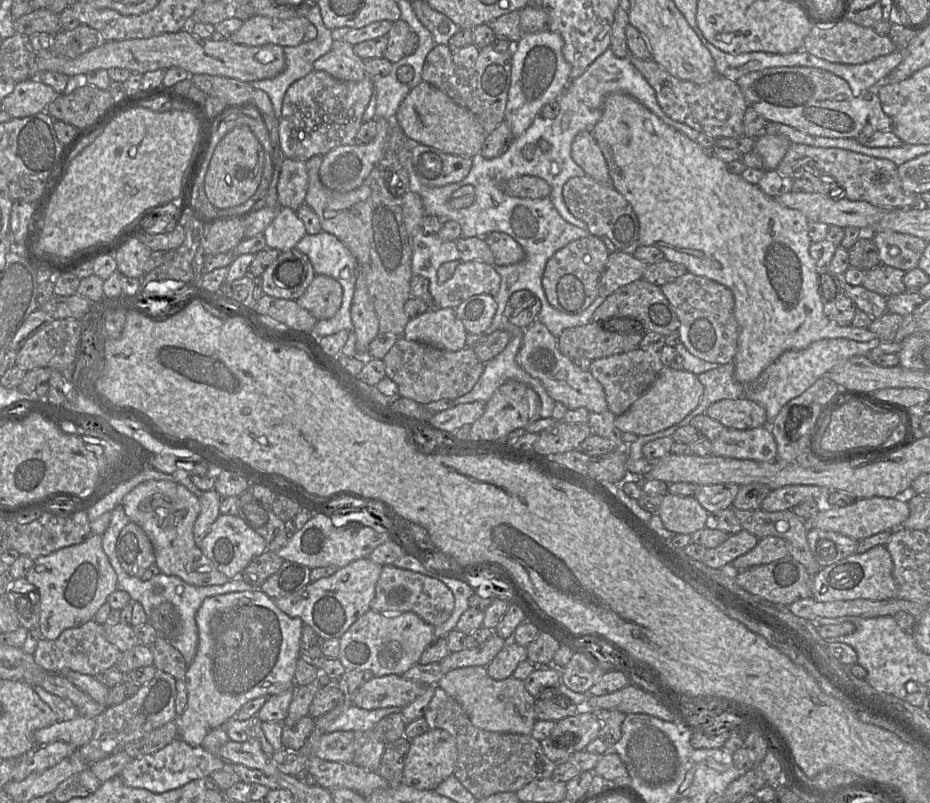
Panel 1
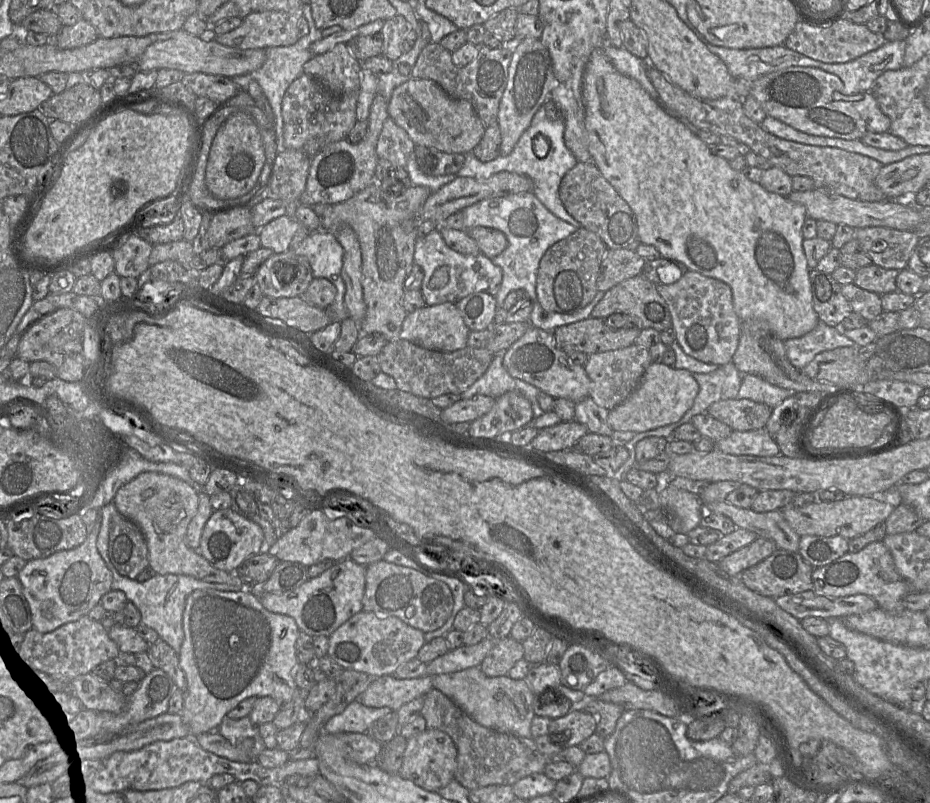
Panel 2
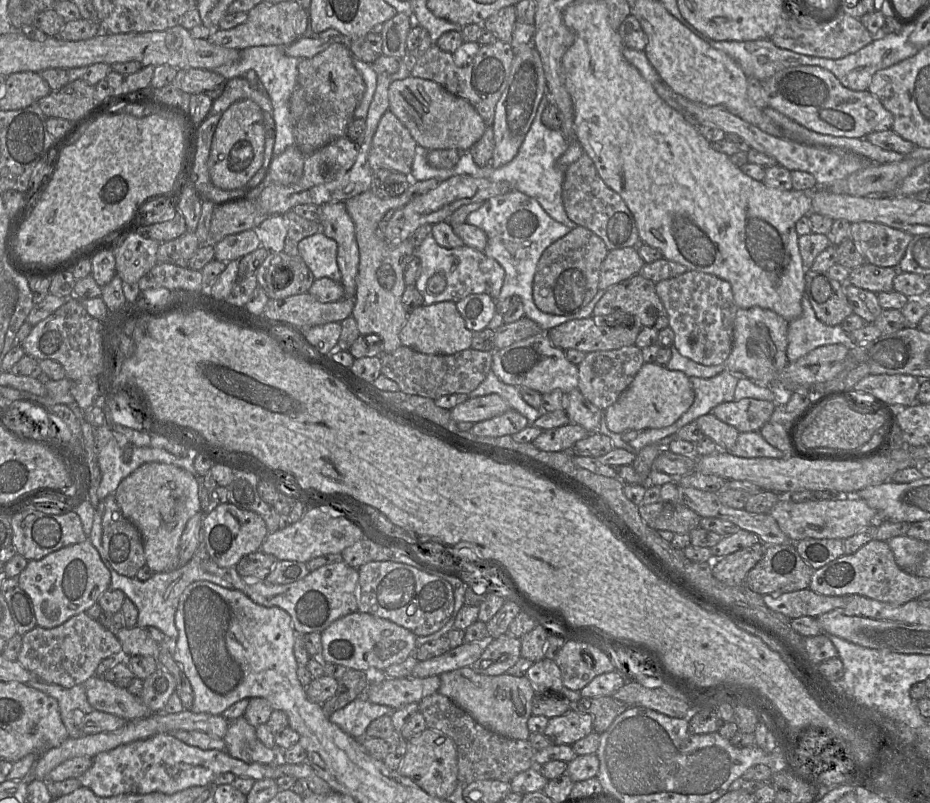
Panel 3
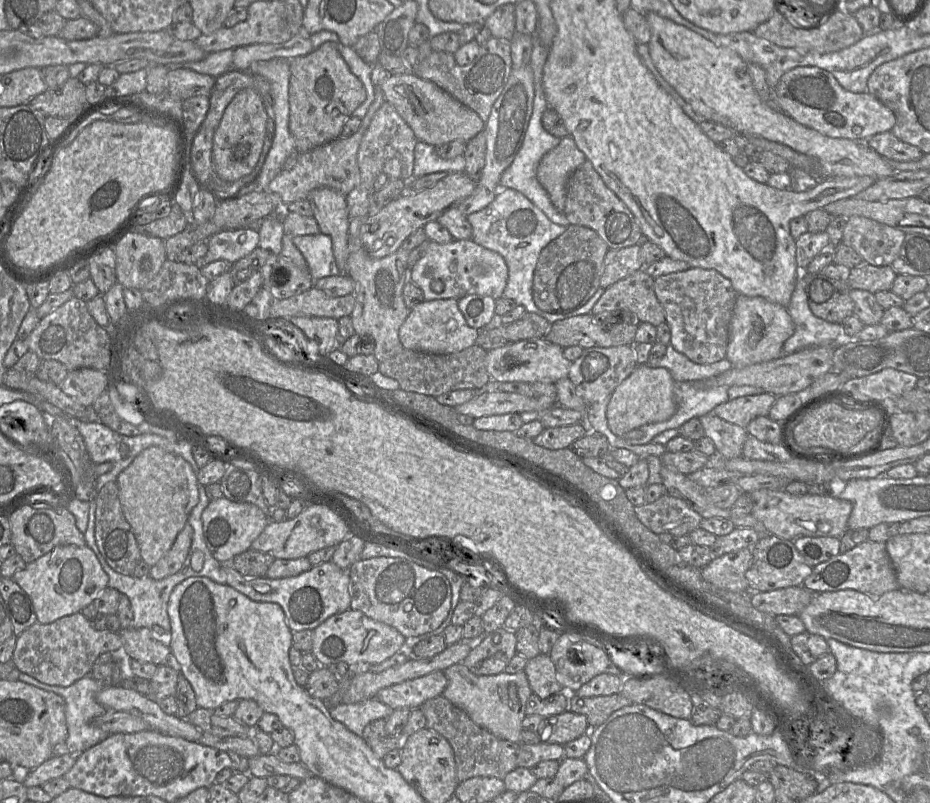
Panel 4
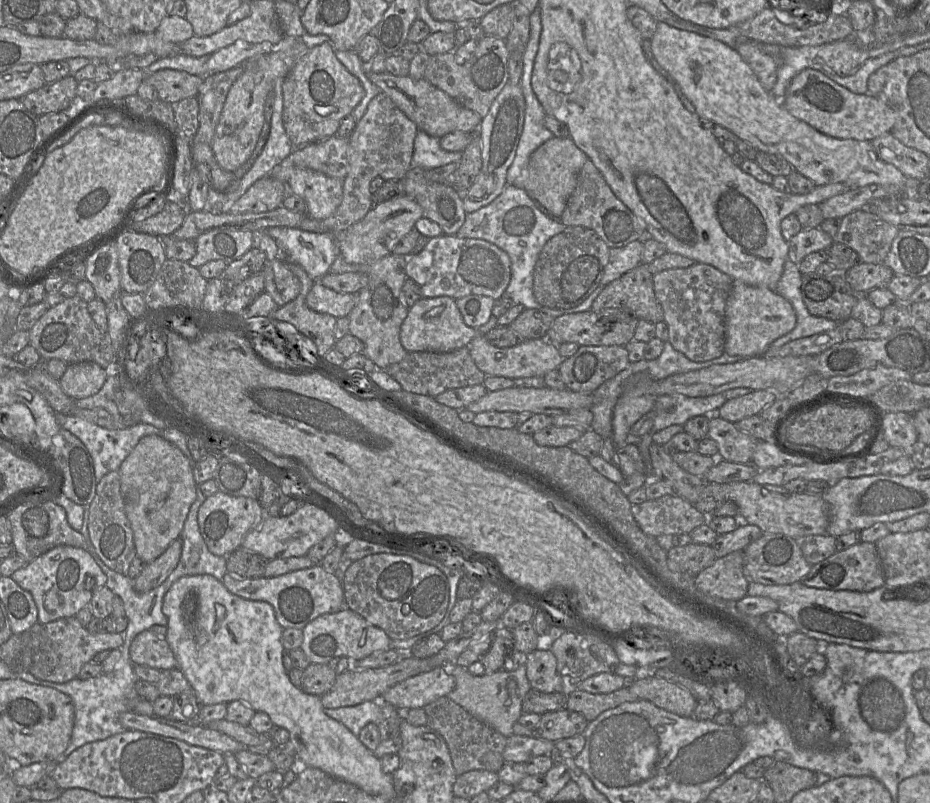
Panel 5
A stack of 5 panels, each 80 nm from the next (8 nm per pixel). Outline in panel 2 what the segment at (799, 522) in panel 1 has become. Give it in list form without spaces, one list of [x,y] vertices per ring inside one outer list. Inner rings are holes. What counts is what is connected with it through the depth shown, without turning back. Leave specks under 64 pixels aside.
[[[726,501],[703,504],[706,511],[730,518],[738,528],[754,532],[758,537],[773,540],[778,548],[798,552],[800,535],[788,524],[780,510],[755,512]]]

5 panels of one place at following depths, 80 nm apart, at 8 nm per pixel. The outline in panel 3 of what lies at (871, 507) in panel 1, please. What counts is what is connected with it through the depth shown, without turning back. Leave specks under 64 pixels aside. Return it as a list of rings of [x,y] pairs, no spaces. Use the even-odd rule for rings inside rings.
[[[837,495],[834,499],[810,499],[804,502],[794,502],[782,496],[769,514],[792,542],[805,538],[845,540],[877,521],[877,512],[854,495]]]

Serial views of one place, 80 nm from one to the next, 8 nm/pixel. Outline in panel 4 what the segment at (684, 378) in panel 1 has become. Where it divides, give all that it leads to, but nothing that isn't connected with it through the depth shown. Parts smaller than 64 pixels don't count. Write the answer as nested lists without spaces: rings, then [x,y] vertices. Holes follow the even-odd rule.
[[[646,364],[637,365],[611,395],[606,409],[609,429],[615,435],[623,437],[624,434],[643,425],[670,419],[676,411],[674,384],[675,381],[666,368],[653,368]]]

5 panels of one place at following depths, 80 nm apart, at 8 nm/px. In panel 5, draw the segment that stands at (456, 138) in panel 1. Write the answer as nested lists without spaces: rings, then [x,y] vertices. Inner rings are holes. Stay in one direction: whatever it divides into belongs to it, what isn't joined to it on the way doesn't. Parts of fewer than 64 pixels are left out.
[[[367,70],[367,77],[385,93],[419,130],[440,139],[452,132],[477,133],[482,118],[451,98],[428,80],[413,79],[409,75],[396,76],[388,72],[375,73]]]

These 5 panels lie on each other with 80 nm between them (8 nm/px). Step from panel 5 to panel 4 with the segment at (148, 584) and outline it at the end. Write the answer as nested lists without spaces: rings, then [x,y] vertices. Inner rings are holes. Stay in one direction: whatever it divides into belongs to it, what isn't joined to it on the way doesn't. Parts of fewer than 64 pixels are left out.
[[[190,524],[178,534],[170,550],[153,566],[150,567],[149,576],[160,580],[177,573],[187,558],[193,538],[193,528]]]

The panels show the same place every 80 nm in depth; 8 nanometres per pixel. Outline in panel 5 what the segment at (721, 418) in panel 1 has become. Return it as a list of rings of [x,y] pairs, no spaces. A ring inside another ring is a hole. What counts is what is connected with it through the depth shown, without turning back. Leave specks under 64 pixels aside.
[[[752,390],[750,393],[727,400],[716,414],[732,423],[759,414],[777,399],[778,395],[770,390]]]

